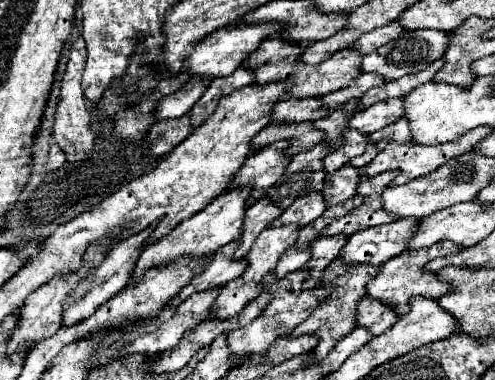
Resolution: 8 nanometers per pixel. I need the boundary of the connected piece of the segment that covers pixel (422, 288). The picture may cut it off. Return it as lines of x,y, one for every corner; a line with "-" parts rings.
439,242
431,248
421,248
421,250
407,250
395,258
391,258
389,262
385,262
379,270
379,274
369,282
367,286
367,296
371,298
377,298
381,302
387,302
391,306
395,306
395,312
397,314
405,314
407,310
411,310
409,306
409,300
413,296
425,296
425,298
441,298
443,294
451,292
451,286
447,282
441,282
437,278
435,272
425,272
423,266
427,262
431,262
433,258
437,256
451,256
451,254
457,254
459,250
463,250
463,246
455,244
455,242

